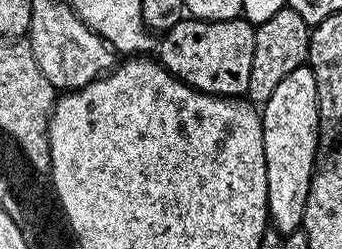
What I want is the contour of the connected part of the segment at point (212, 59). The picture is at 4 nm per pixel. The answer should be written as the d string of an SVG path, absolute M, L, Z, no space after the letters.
M185 16L164 31L159 61L180 82L199 92L235 98L249 89L256 35L254 24L244 16L231 20L203 20Z

